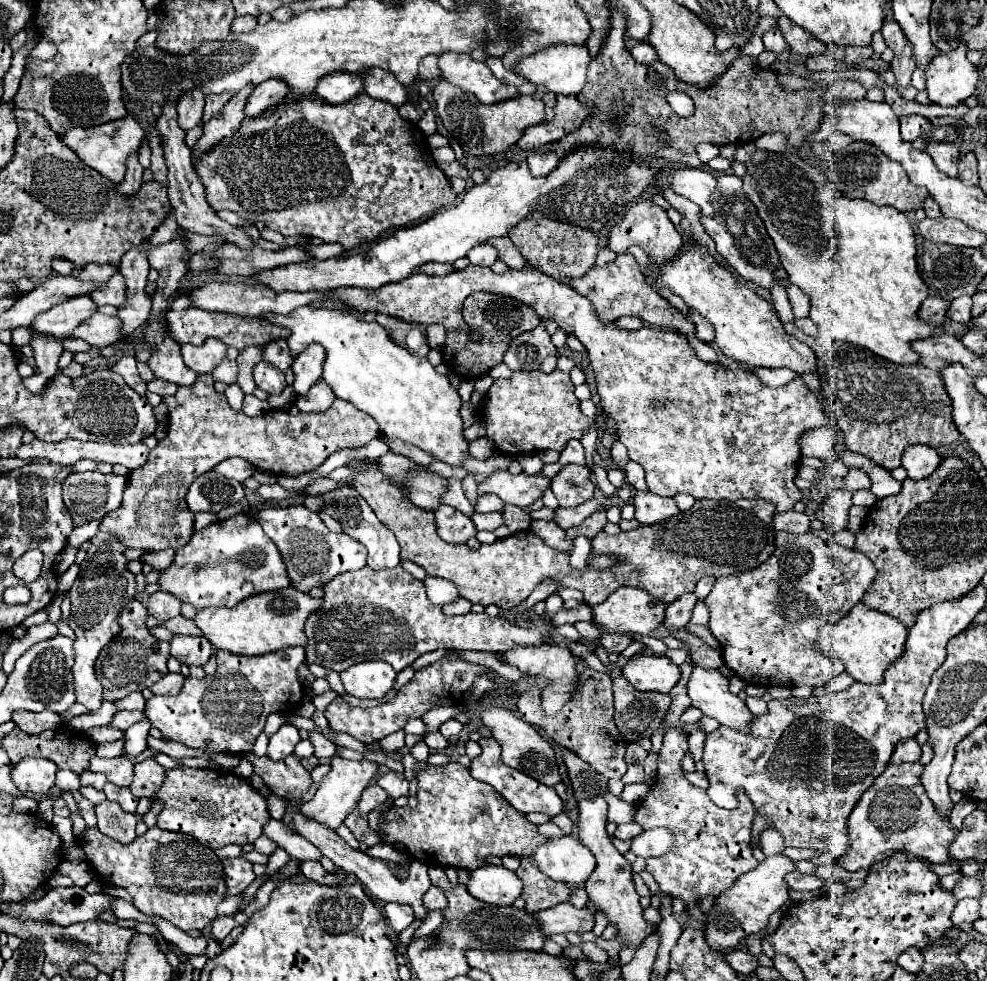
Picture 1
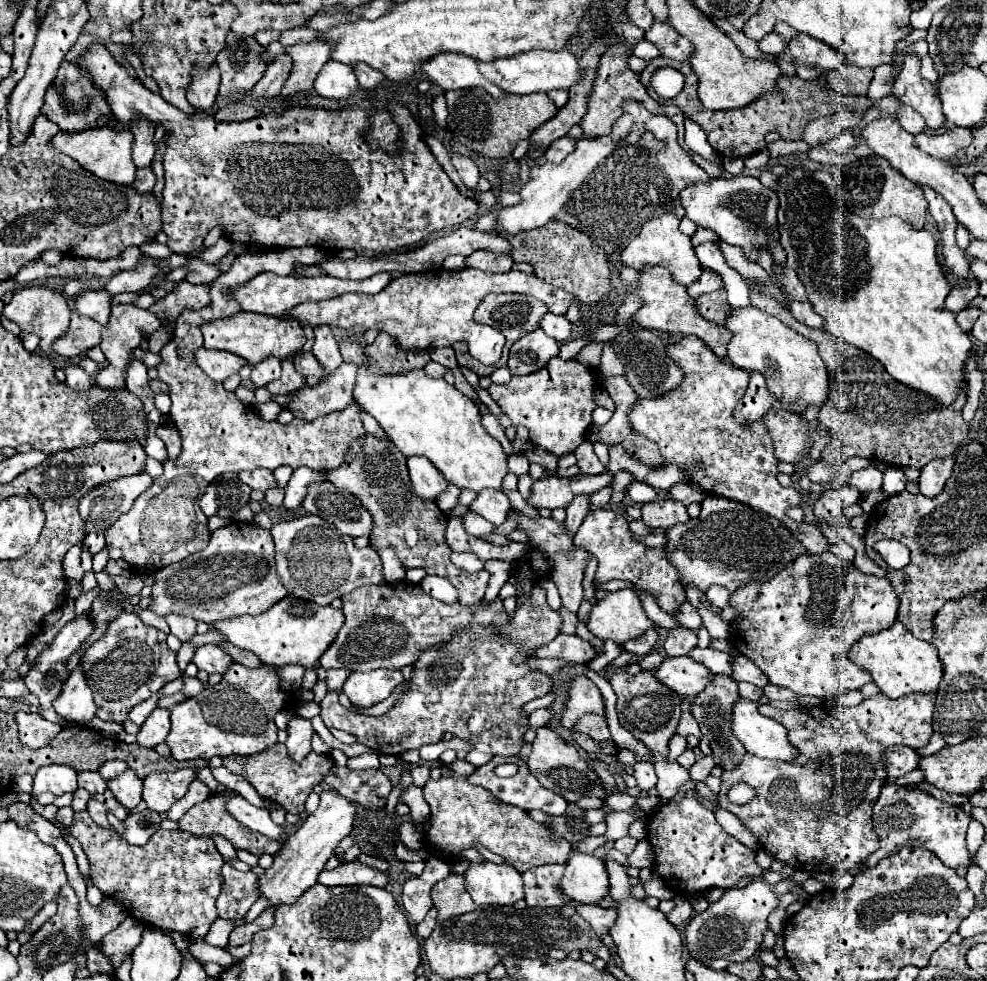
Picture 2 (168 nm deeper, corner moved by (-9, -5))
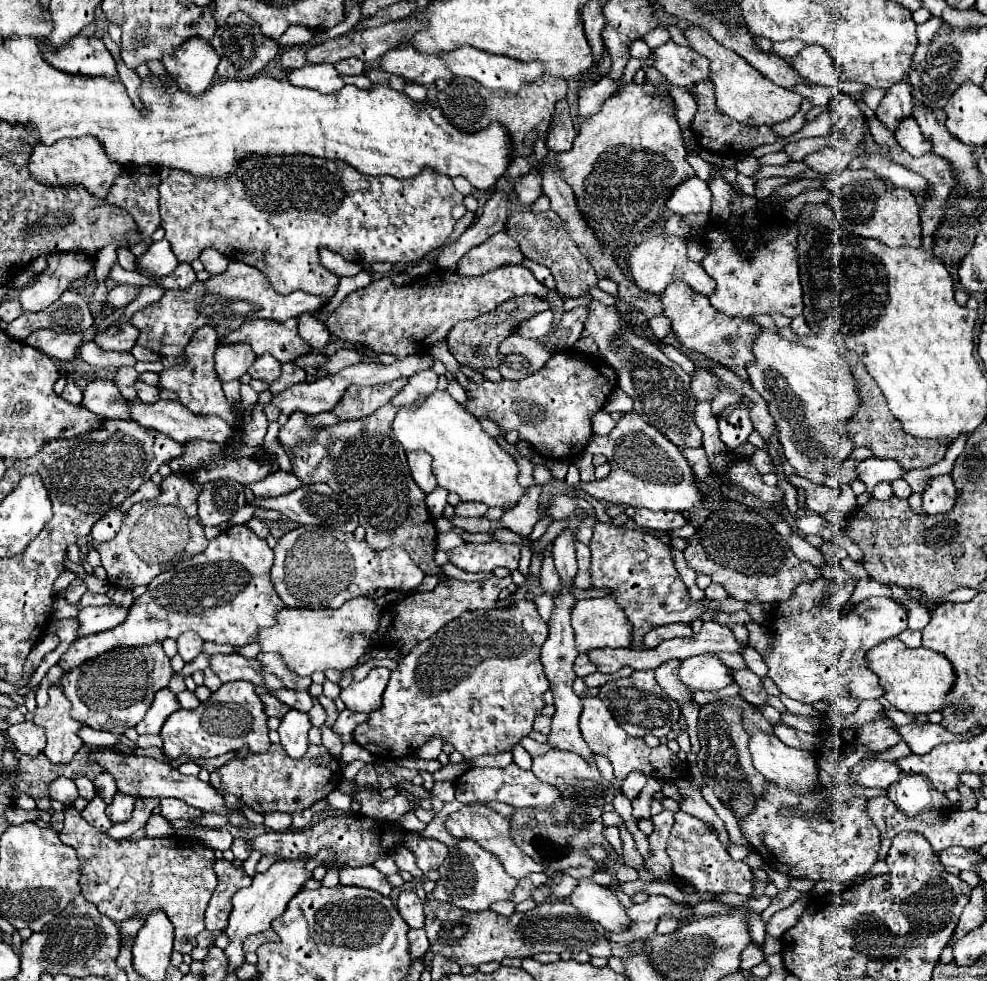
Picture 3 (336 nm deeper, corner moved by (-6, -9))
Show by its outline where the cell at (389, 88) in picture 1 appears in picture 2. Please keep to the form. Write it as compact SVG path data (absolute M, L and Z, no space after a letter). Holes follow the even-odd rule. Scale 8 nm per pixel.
M357 63L357 67L353 67L353 71L355 71L355 75L357 75L359 85L365 87L365 89L375 89L375 87L379 87L379 85L383 83L383 79L385 79L377 69L373 69L373 67L365 65L365 63Z

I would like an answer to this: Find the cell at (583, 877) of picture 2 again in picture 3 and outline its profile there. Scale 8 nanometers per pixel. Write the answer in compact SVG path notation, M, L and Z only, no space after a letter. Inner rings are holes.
M580 877L568 901L588 919L600 923L606 931L618 931L618 927L626 923L626 911L618 903L614 891L598 885L592 877Z

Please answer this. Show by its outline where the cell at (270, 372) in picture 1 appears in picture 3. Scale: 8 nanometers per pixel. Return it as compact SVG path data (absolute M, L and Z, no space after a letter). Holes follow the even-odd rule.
M284 363L282 365L282 375L274 383L270 383L270 393L276 395L278 391L284 391L286 387L302 383L302 381L306 381L304 369L300 369L296 363Z

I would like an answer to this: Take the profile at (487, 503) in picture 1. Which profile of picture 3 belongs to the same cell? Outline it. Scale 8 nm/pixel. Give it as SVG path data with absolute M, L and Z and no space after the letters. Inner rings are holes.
M472 501L472 503L460 503L454 509L458 517L484 517L488 511L488 505L480 501Z

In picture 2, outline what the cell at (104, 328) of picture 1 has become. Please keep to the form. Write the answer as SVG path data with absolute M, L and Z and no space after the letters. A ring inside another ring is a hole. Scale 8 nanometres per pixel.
M71 315L69 331L53 343L53 351L61 357L79 357L93 345L99 345L101 339L101 325L85 315Z

